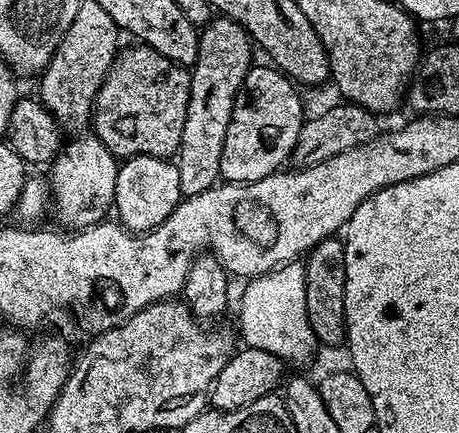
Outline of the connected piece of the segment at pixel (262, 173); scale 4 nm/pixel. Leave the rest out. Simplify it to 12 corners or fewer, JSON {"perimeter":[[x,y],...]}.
{"perimeter":[[252,66],[220,176],[256,183],[291,159],[305,122],[296,84]]}

